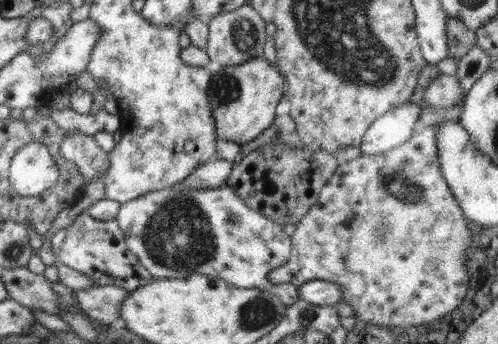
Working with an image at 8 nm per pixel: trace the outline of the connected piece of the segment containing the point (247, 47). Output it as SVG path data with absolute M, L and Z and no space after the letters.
M244 4L236 8L234 12L215 15L207 20L209 35L207 36L206 53L215 67L239 65L254 58L264 56L264 45L266 43L266 22L262 20L258 12L250 5Z

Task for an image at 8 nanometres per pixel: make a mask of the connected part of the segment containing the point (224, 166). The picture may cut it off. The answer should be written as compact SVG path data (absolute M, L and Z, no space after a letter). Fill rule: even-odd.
M213 159L195 168L184 180L187 188L216 188L228 178L234 166L224 159Z

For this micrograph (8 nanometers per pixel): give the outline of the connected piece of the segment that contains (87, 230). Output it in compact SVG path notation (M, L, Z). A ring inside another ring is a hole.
M83 212L76 217L73 224L52 235L51 244L58 263L89 276L98 286L116 285L132 292L148 284L153 278L127 247L124 233L115 218L106 221L96 220Z

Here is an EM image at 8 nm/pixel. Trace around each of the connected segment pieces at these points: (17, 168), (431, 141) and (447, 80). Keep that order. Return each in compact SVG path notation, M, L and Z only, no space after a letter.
M31 142L19 148L8 166L8 181L12 188L24 198L37 198L41 192L54 186L58 177L59 167L47 146L41 142Z
M438 126L415 130L413 137L378 157L359 155L338 166L322 187L316 202L296 224L291 237L291 255L286 264L268 273L274 284L292 284L299 289L306 281L327 280L341 286L343 300L368 324L403 326L424 324L456 310L469 289L466 263L472 231L463 210L440 172Z
M439 73L424 92L424 104L429 104L436 110L463 104L463 90L455 76Z

